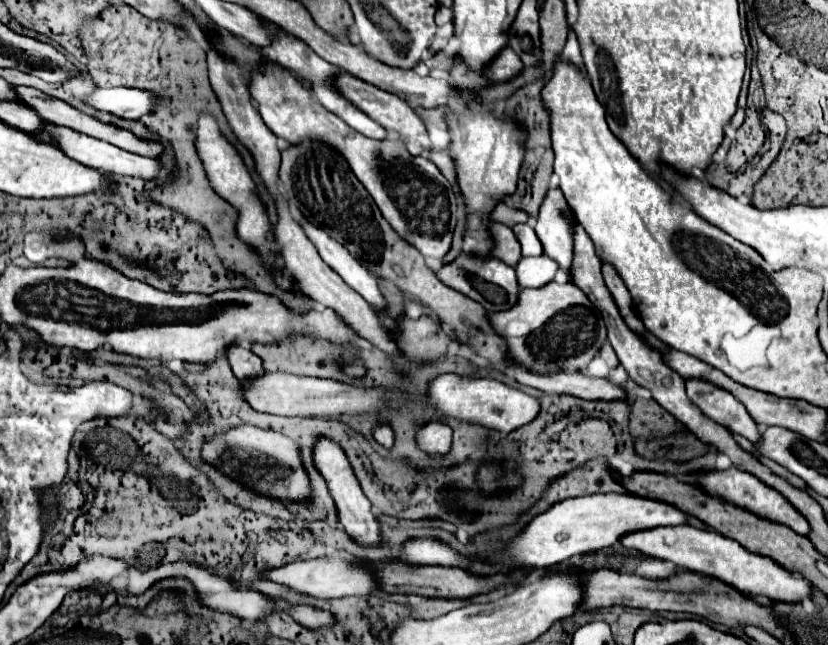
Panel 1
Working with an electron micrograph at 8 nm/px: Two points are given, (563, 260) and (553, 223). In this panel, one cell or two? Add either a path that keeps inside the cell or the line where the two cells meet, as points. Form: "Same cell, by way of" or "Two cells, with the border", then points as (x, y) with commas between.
Same cell, by way of (557, 249)

